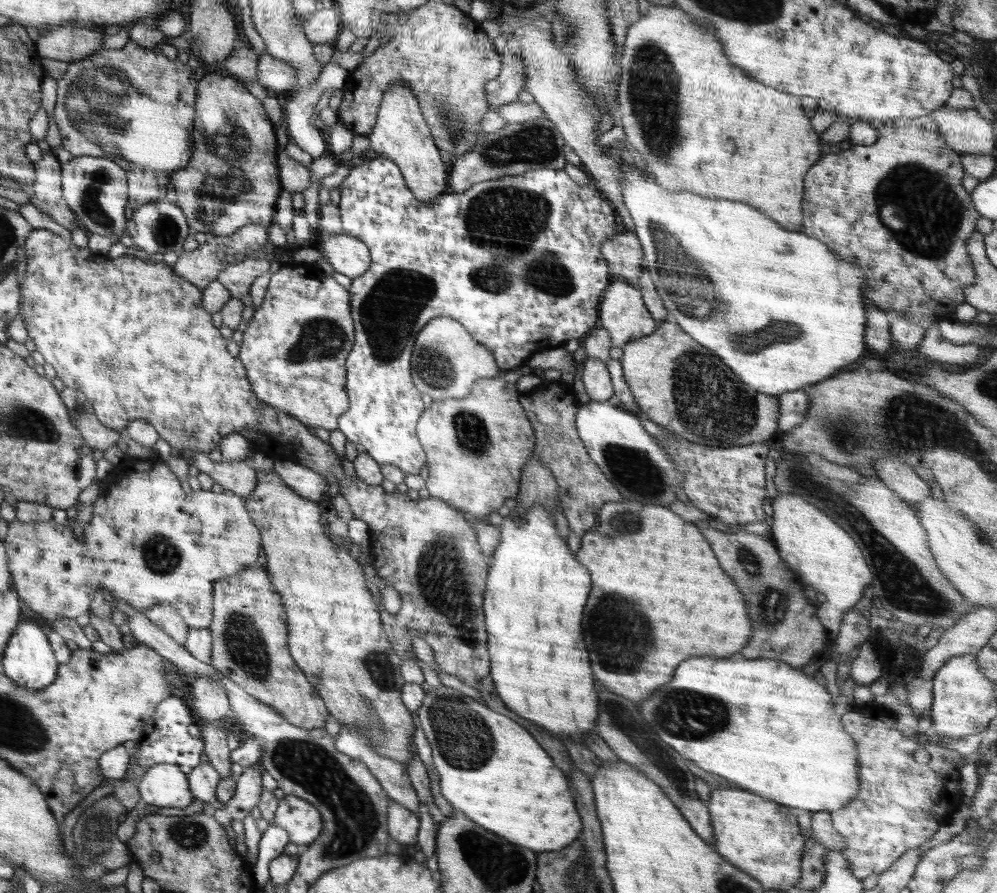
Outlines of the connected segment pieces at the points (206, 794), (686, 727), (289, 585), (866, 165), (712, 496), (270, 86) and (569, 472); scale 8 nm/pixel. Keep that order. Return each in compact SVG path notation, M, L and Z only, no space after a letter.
M200 763L187 774L187 777L187 785L194 799L209 802L216 809L223 807L224 803L220 802L215 795L222 778L212 765Z
M696 656L696 658L682 662L676 668L676 674L670 682L658 687L650 696L637 704L640 704L640 714L642 719L648 722L650 729L654 730L660 736L660 740L671 746L678 754L692 760L696 766L700 766L706 772L714 772L718 776L724 776L724 778L736 782L740 788L750 788L750 792L764 796L764 798L776 798L774 802L778 802L778 804L812 812L833 812L842 808L846 802L850 802L854 798L854 794L858 792L859 764L858 754L854 748L855 742L850 740L850 736L842 730L840 718L834 714L834 706L830 704L828 690L822 688L816 680L810 680L804 672L794 670L784 662L778 662L778 660L714 660L714 658L698 658Z
M273 469L267 474L257 472L257 484L253 488L252 494L246 496L244 500L250 518L253 520L256 528L261 531L261 547L264 549L267 556L267 565L265 568L270 573L272 584L274 584L276 592L280 594L280 600L282 600L282 607L284 607L284 614L286 614L286 626L288 630L287 643L290 655L292 656L292 659L294 659L294 663L296 663L298 668L302 670L304 676L309 680L309 683L322 697L329 714L334 716L338 723L340 723L341 728L350 731L361 730L361 732L365 732L373 744L374 752L377 752L380 756L391 758L396 762L402 762L407 766L409 760L413 757L413 752L411 751L411 740L413 740L415 725L412 716L410 716L411 712L406 708L401 697L401 690L405 683L400 674L400 665L402 660L394 653L390 641L387 639L387 636L383 631L380 613L378 613L372 594L367 588L367 578L363 573L360 563L355 557L349 555L348 544L344 544L341 541L334 539L332 536L328 537L324 532L324 527L320 522L320 516L322 515L321 503L308 500L307 498L302 498L299 494L296 494L288 485L285 484Z
M925 115L916 119L902 118L896 121L890 121L887 125L878 129L878 140L870 146L856 145L842 152L842 154L822 154L821 159L810 168L803 181L803 228L801 231L806 236L811 236L815 240L820 240L826 244L832 252L840 255L840 258L849 260L851 263L858 265L864 273L867 280L863 286L863 294L867 300L873 302L874 305L882 309L889 315L899 314L910 322L915 322L925 330L933 325L933 322L946 322L955 318L955 310L957 306L965 302L965 288L972 286L975 283L975 274L973 266L968 256L968 248L966 241L976 228L976 220L981 214L976 212L971 195L962 187L962 178L965 176L965 171L962 166L961 155L950 149L938 124Z
M680 438L678 441L666 441L662 443L669 457L679 466L683 478L683 490L687 494L693 508L699 508L707 512L710 517L730 524L752 524L762 522L767 514L762 509L762 500L766 496L766 471L764 464L768 458L769 443L752 443L730 448L710 448L702 445L696 446L692 442L686 442Z
M264 53L258 59L256 81L276 95L297 86L297 70L290 63Z
M548 378L543 383L533 391L520 394L519 401L535 432L533 454L552 471L559 488L559 502L568 520L569 530L581 537L596 524L598 511L603 504L618 502L624 500L624 497L604 476L598 465L590 460L586 447L580 440L576 426L580 402L575 396L573 386L562 380L554 382Z

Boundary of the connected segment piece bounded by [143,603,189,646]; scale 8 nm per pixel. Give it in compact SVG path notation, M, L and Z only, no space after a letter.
M165 603L146 608L143 613L159 630L171 636L180 646L185 646L189 627L174 610L174 606Z

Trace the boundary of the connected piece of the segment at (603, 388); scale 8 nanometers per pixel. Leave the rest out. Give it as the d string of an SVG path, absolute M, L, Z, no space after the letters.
M588 357L583 362L582 382L592 401L608 401L613 395L607 363Z

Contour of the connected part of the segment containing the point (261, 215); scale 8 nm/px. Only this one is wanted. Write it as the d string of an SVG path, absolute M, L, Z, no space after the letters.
M208 74L197 80L196 114L192 130L192 158L184 170L172 174L176 204L183 210L191 232L208 236L230 236L248 224L265 227L274 221L276 200L282 189L278 176L275 128L266 116L263 104L242 84L232 78Z

